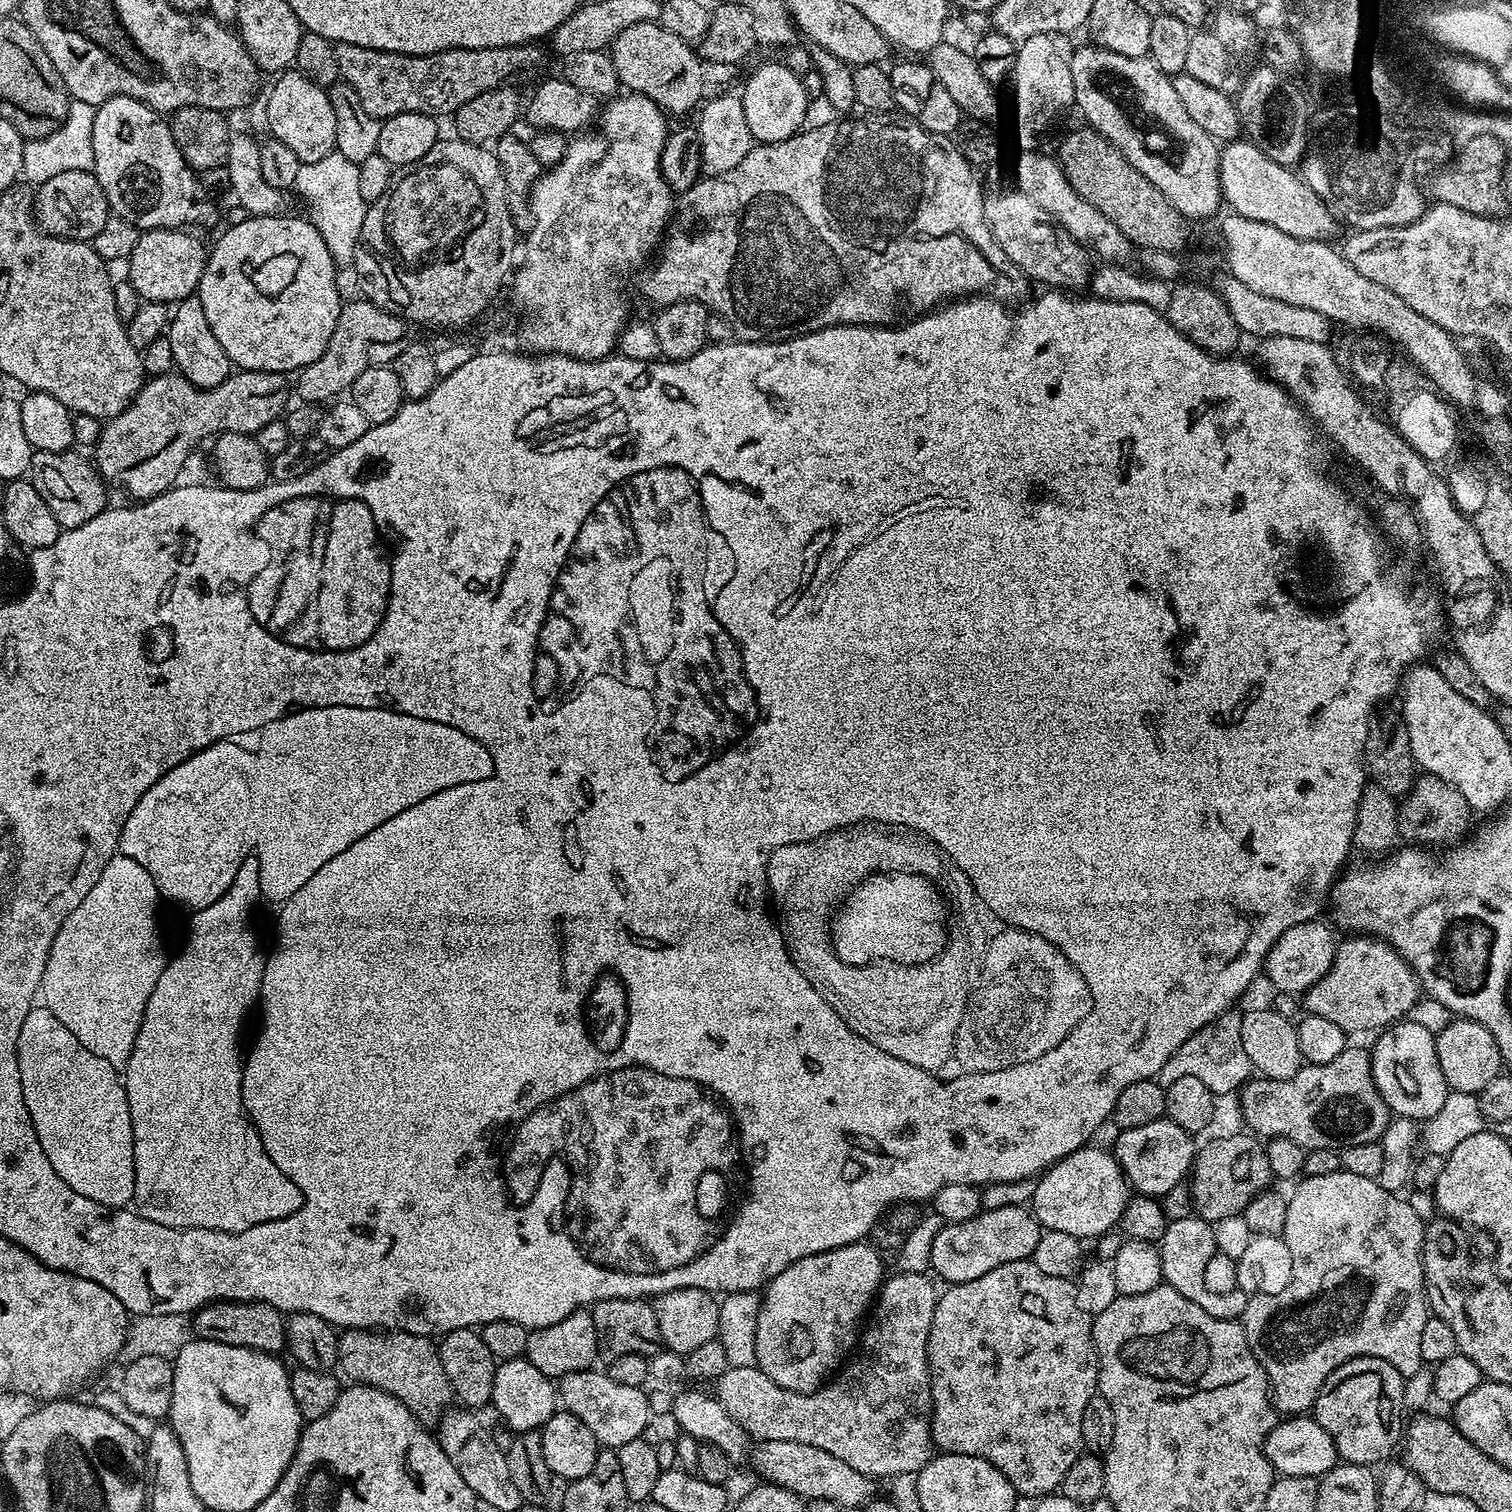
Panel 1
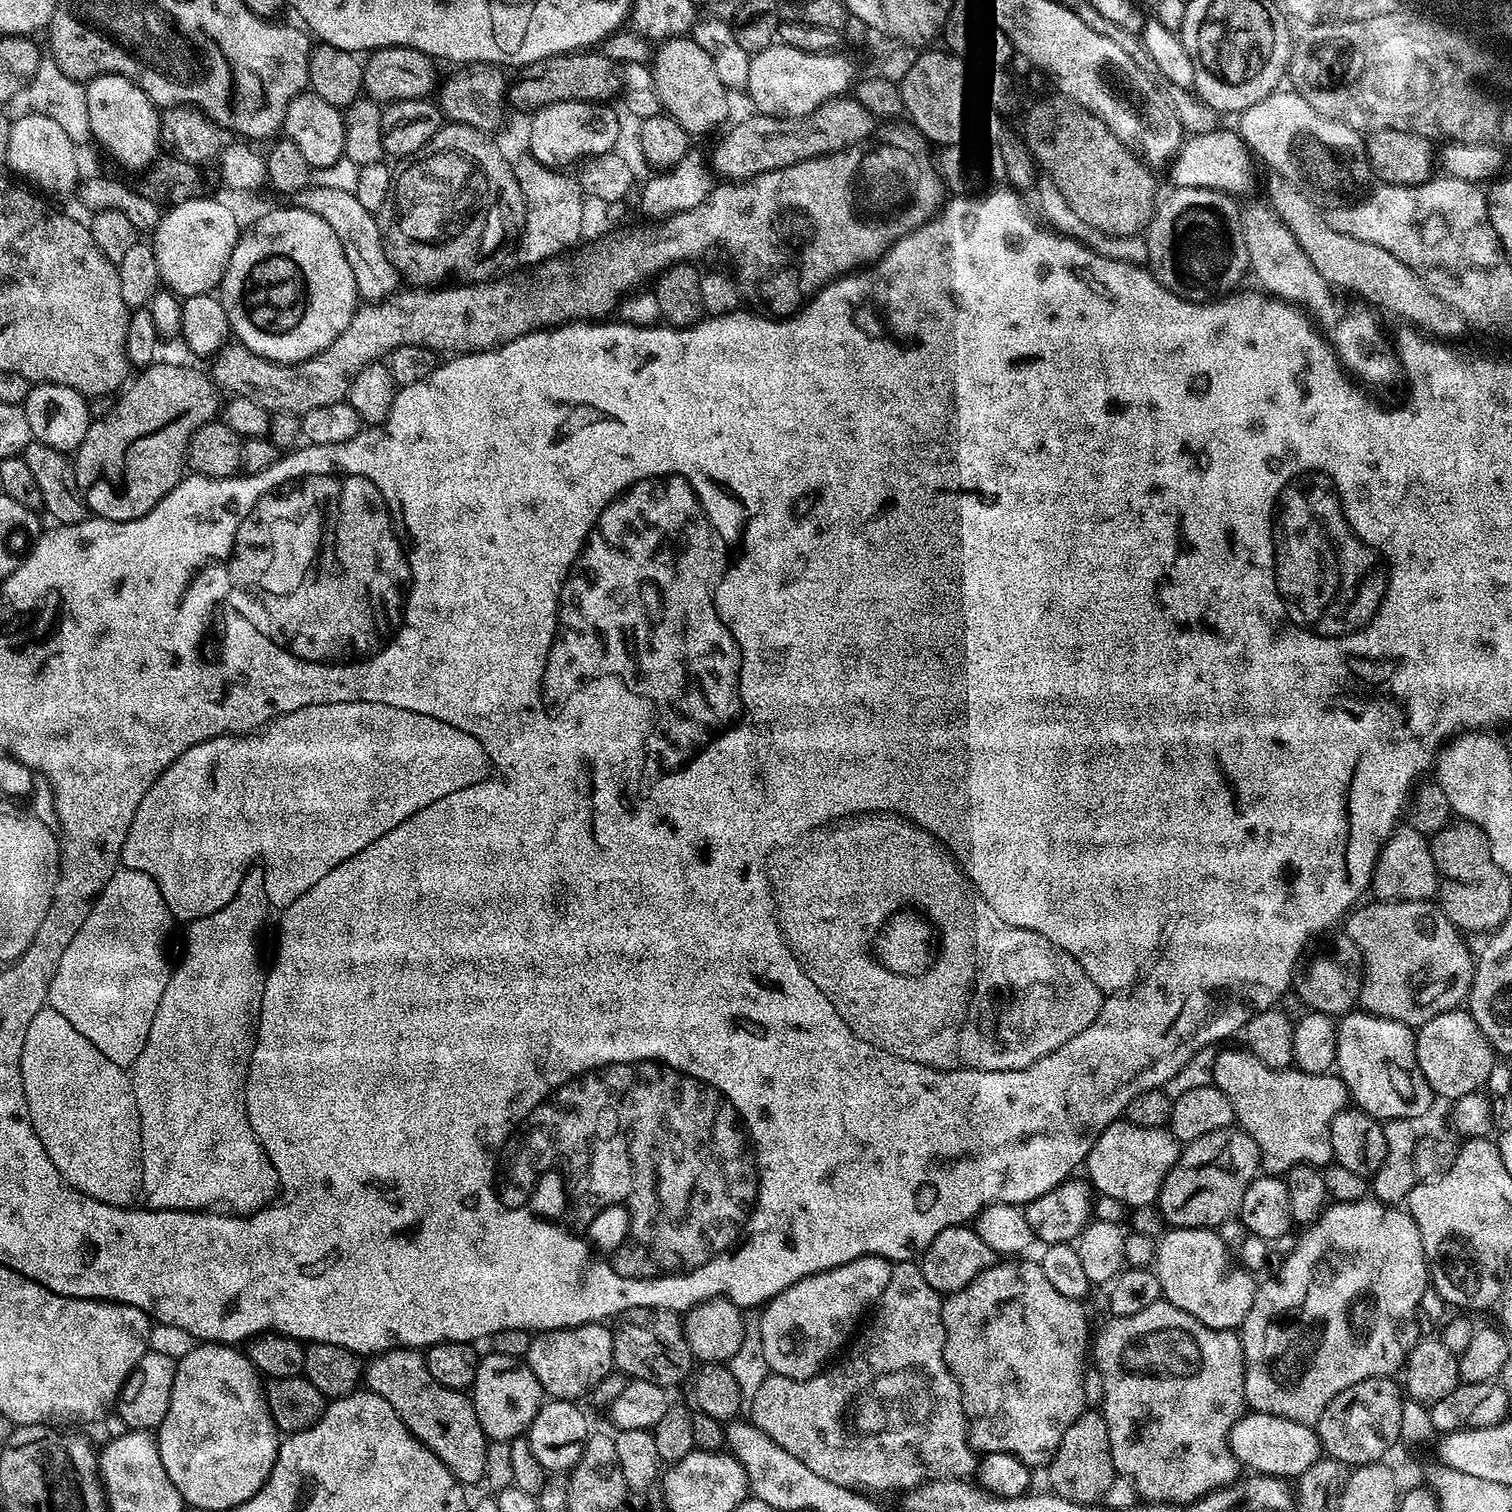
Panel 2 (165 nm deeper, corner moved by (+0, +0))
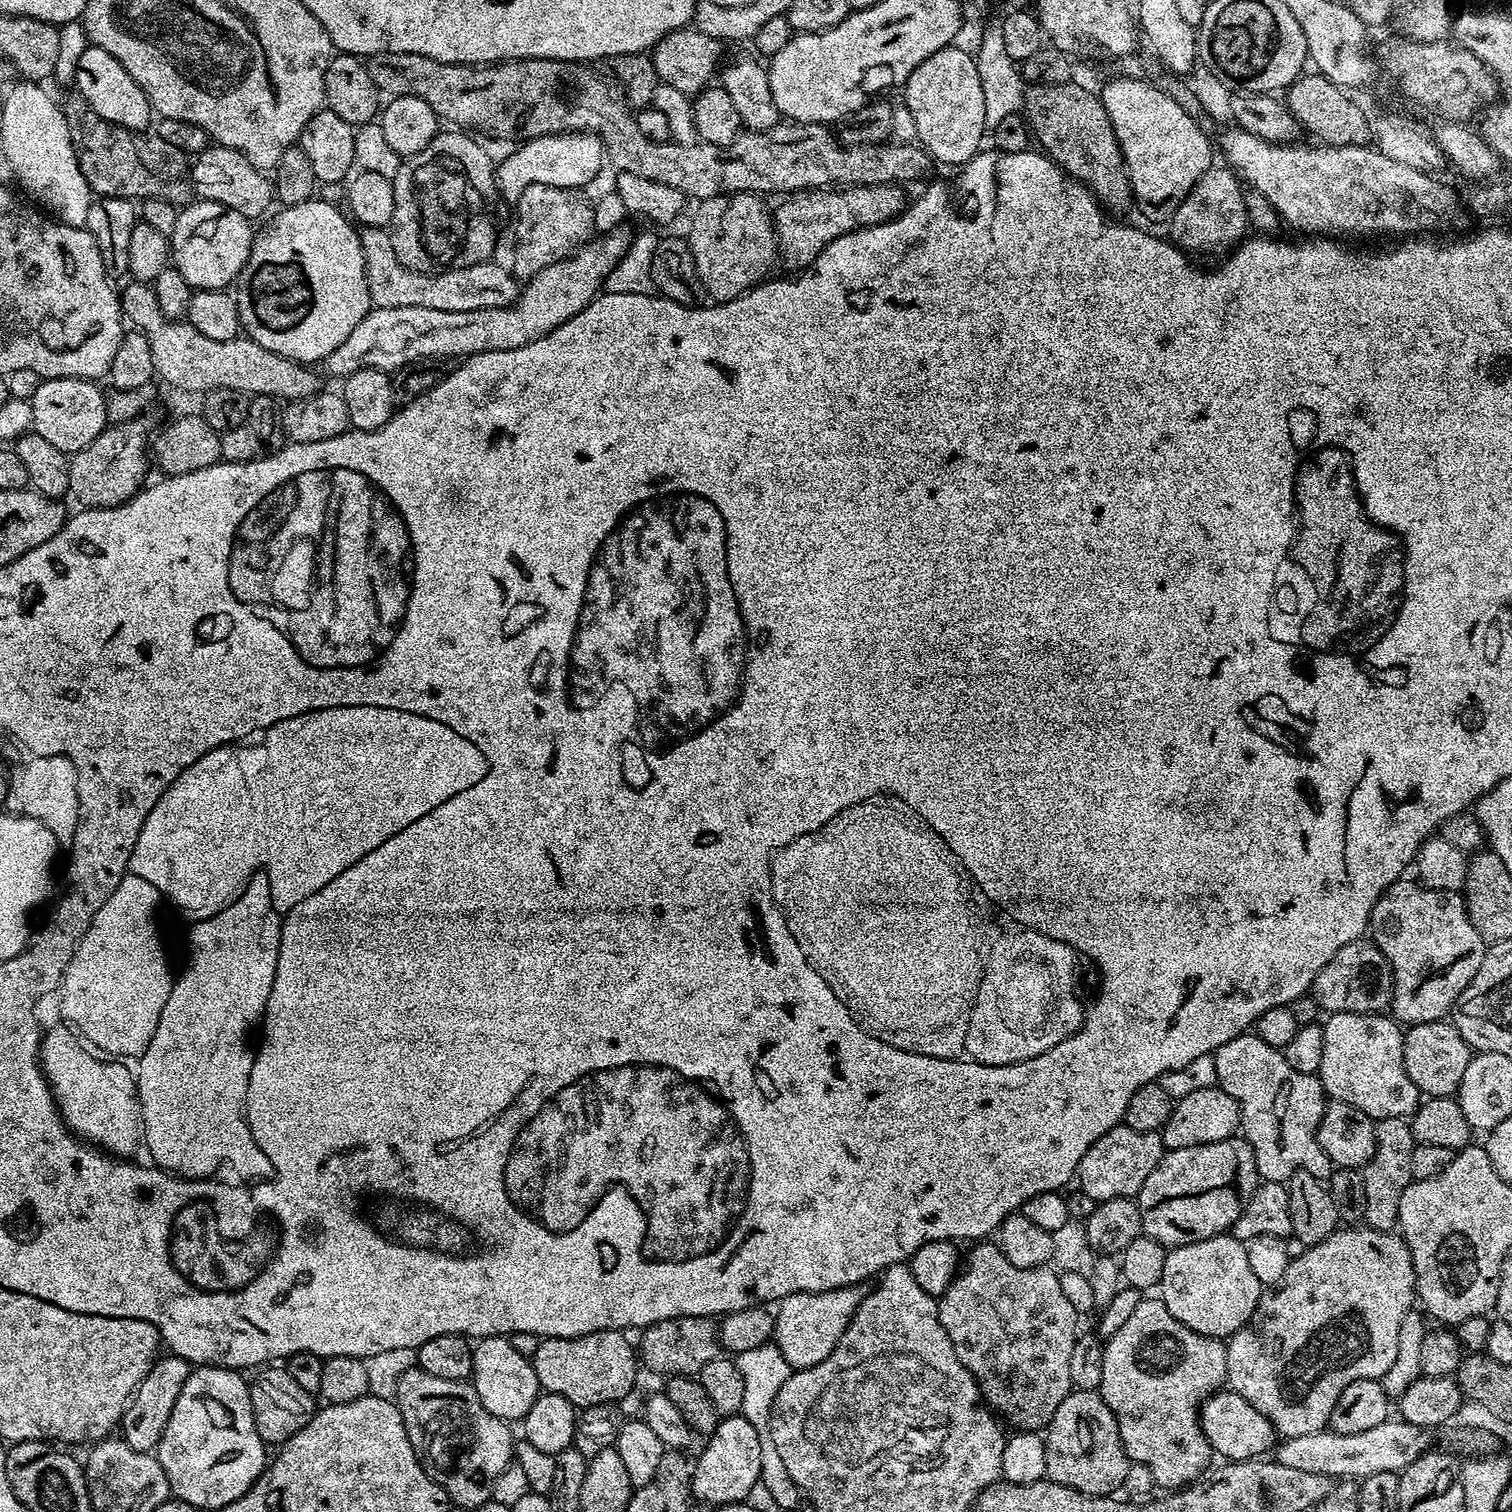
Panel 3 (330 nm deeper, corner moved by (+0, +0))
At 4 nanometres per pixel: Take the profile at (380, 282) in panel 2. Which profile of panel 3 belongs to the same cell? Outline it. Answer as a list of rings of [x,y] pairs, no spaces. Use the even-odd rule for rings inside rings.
[[[364,226],[359,229],[358,235],[364,251],[368,298],[377,308],[426,306],[430,310],[486,310],[505,308],[518,295],[517,277],[500,264],[485,262],[440,270],[435,274],[415,272],[396,257],[391,235],[385,229]]]

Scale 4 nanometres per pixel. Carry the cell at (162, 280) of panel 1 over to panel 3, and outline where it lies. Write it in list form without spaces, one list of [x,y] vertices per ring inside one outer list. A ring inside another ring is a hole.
[[[197,199],[176,213],[174,234],[170,238],[170,260],[194,290],[227,289],[240,275],[246,258],[250,258],[253,226],[250,220],[216,201]]]

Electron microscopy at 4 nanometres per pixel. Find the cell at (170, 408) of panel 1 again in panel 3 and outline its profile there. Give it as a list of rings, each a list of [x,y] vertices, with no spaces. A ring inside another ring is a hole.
[[[139,419],[128,424],[109,425],[98,438],[71,457],[69,491],[82,502],[83,507],[113,508],[132,499],[140,490],[145,483],[148,464],[150,468],[144,423]]]

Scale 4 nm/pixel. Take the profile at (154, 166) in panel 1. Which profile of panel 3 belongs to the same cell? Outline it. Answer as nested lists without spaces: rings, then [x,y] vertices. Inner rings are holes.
[[[89,46],[85,48],[82,58],[78,58],[74,88],[102,119],[123,128],[144,130],[147,129],[148,119],[153,119],[152,104],[138,86],[138,82],[134,82],[134,78],[130,78],[124,67],[101,48]]]

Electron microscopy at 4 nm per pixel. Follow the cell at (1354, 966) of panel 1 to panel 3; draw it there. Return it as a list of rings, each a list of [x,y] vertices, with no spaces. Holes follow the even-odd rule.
[[[1408,879],[1397,880],[1376,899],[1370,921],[1371,943],[1388,959],[1392,971],[1390,1012],[1404,1026],[1444,1020],[1478,974],[1486,951],[1486,941],[1474,930],[1460,892],[1440,892]]]

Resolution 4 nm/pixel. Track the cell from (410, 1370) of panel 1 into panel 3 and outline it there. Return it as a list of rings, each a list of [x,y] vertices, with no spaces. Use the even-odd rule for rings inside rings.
[[[411,1366],[396,1380],[396,1396],[394,1403],[402,1414],[402,1422],[406,1426],[406,1434],[410,1438],[410,1446],[414,1446],[414,1454],[420,1459],[424,1473],[448,1496],[453,1505],[460,1508],[479,1510],[485,1503],[493,1499],[492,1483],[507,1470],[508,1464],[514,1460],[514,1435],[509,1421],[498,1418],[482,1406],[475,1388],[471,1383],[462,1380],[434,1378],[434,1374],[426,1374],[419,1366]]]

